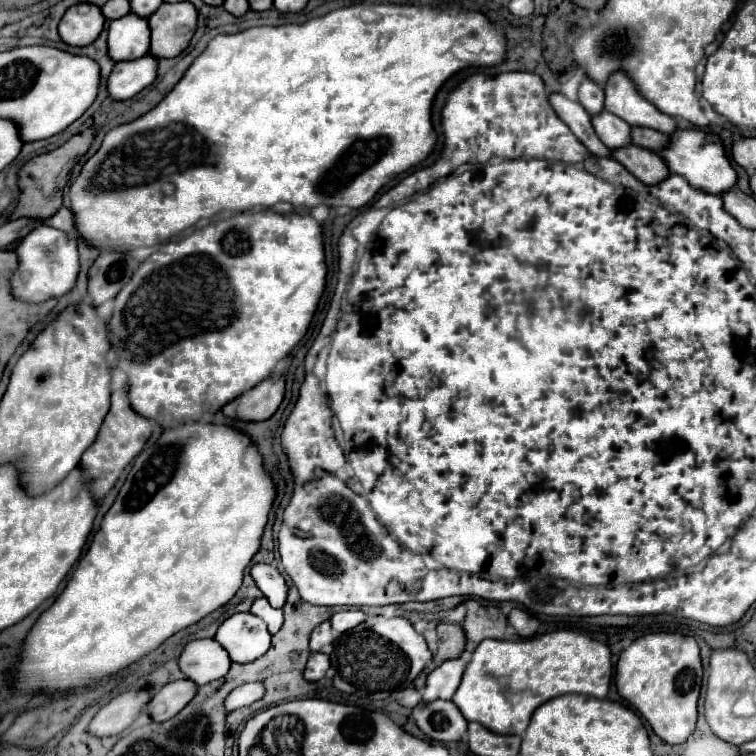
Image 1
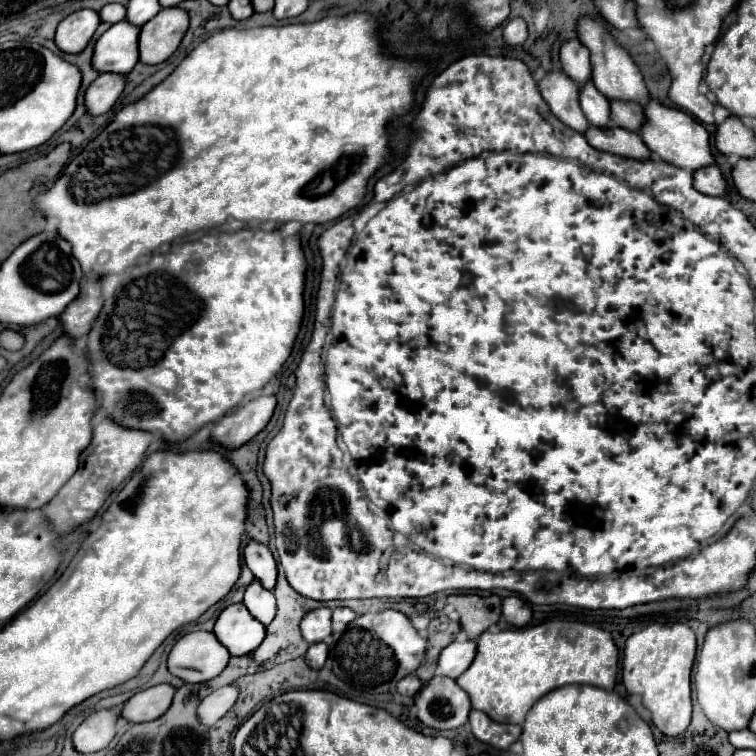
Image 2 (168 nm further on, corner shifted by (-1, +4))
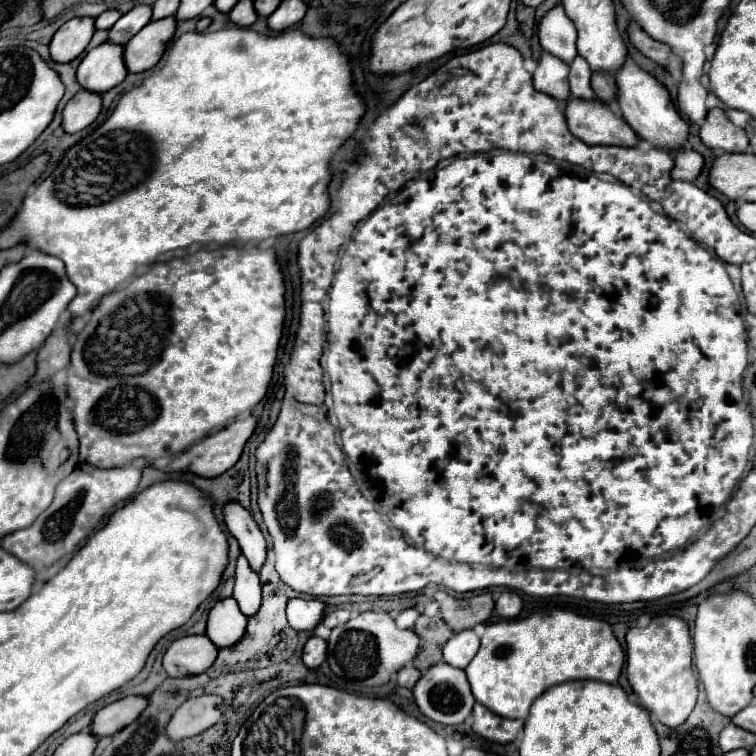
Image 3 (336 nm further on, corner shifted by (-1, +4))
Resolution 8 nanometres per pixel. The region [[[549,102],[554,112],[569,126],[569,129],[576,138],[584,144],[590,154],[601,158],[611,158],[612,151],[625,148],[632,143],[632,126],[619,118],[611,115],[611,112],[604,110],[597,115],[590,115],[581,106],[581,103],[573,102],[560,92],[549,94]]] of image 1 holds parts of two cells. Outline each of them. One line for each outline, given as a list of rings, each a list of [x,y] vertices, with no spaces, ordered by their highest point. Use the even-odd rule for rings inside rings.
[[[560,92],[549,94],[549,102],[557,116],[569,126],[571,133],[584,144],[590,154],[601,158],[612,157],[612,151],[596,136],[591,115],[581,103],[571,101]]]
[[[604,110],[597,115],[591,115],[593,127],[595,127],[596,136],[599,136],[601,142],[611,151],[619,148],[625,148],[632,143],[632,126],[619,118],[611,115],[611,112]]]

